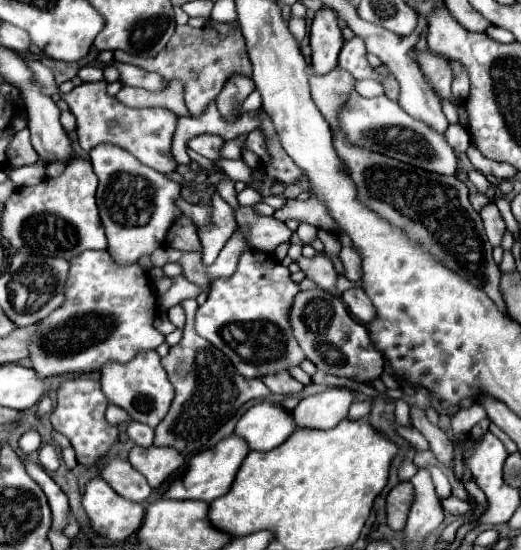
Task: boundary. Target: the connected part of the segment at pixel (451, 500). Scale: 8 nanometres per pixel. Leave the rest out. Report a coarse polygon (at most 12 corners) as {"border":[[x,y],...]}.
{"border":[[441,498],[445,512],[461,516],[469,510],[469,504],[455,498]]}

